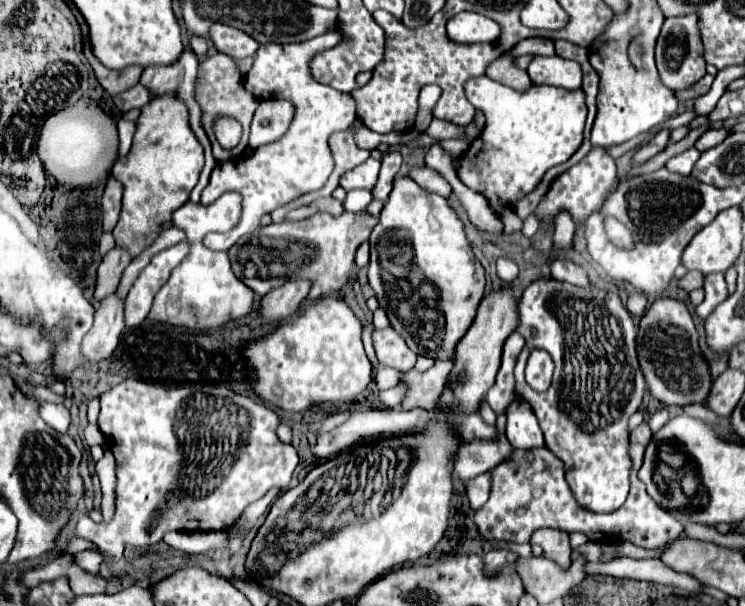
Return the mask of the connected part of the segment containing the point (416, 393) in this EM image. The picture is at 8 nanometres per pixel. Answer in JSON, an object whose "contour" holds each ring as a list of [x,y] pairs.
{"contour":[[[436,360],[436,364],[428,372],[406,372],[404,382],[410,386],[408,396],[404,400],[404,410],[412,408],[424,408],[424,410],[434,410],[440,406],[440,394],[444,392],[446,378],[450,374],[452,362],[450,360]]]}

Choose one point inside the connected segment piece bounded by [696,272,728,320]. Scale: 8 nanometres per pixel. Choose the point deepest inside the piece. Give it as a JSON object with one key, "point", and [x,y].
{"point":[714,284]}

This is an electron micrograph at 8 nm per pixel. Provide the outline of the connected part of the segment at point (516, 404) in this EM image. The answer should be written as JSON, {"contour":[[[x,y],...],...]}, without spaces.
{"contour":[[[516,398],[508,408],[508,424],[506,424],[506,438],[514,448],[530,450],[544,446],[544,436],[538,426],[536,416],[528,402]]]}

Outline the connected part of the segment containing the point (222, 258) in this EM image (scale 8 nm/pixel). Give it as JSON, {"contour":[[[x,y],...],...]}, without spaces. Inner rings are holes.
{"contour":[[[188,230],[190,254],[172,270],[168,282],[158,290],[148,318],[172,326],[184,326],[193,332],[210,332],[226,326],[230,320],[238,320],[252,310],[256,292],[250,290],[240,278],[234,276],[226,252],[210,252],[204,248],[200,230]],[[168,302],[168,312],[164,304]]]}

